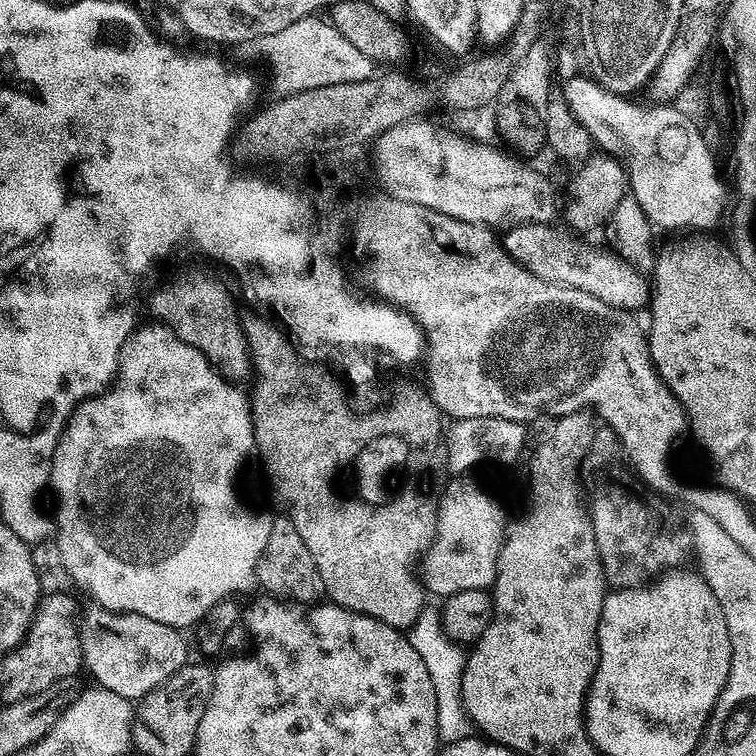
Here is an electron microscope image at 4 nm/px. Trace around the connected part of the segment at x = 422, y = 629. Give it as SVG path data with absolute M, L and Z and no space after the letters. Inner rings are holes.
M432 606L425 607L420 617L407 629L408 641L418 650L426 670L430 670L430 682L434 682L434 694L438 702L438 734L445 745L464 740L470 734L468 713L460 700L460 679L464 673L466 652L461 645L453 642L440 627L439 611Z

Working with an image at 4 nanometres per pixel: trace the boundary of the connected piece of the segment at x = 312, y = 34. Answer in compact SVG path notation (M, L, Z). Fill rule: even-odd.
M319 15L307 16L294 22L294 26L286 26L286 30L278 30L278 34L264 37L262 47L266 55L272 56L276 84L284 94L305 92L322 86L357 84L370 78L369 53L358 50L358 46L354 46L331 22Z

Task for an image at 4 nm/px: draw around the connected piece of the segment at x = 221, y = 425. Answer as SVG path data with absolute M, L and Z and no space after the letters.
M151 323L145 328L137 327L130 338L125 340L120 350L120 366L114 385L107 392L82 401L72 412L64 435L56 444L50 473L50 485L60 499L60 509L54 512L54 541L61 550L73 585L77 589L85 588L96 599L95 603L99 607L107 608L109 612L133 612L171 628L188 630L191 624L191 628L199 625L207 611L219 600L235 597L238 594L235 592L248 592L254 588L258 558L262 558L262 550L266 550L273 517L247 508L236 489L236 475L256 447L249 397L244 397L233 381L225 380L194 346L173 336L167 324Z

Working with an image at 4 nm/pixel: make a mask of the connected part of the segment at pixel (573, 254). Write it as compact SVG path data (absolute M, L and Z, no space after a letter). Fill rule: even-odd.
M521 223L509 227L509 232L502 236L502 246L526 270L553 284L565 284L586 294L594 294L602 302L618 308L637 310L649 303L650 284L646 276L620 259L614 251L576 248L572 240L556 240L550 228L547 223Z

